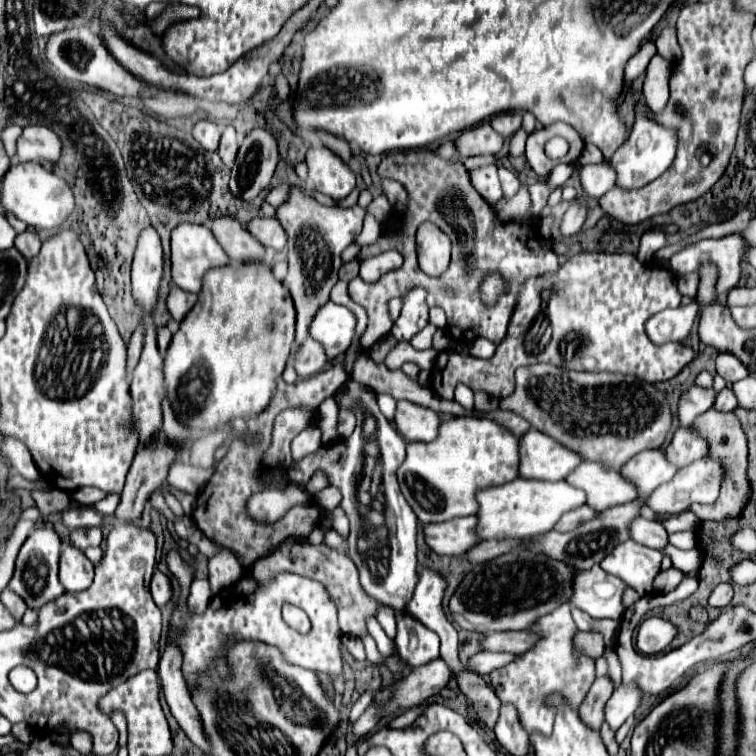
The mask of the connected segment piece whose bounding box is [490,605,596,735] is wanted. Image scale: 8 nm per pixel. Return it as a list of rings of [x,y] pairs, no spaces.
[[[570,605],[558,607],[554,615],[546,615],[546,619],[542,619],[542,623],[538,623],[538,627],[534,627],[532,631],[542,631],[546,639],[542,639],[542,643],[538,643],[534,651],[520,655],[518,663],[510,663],[510,667],[502,667],[502,671],[494,671],[490,679],[498,699],[514,703],[514,707],[518,707],[522,727],[528,733],[542,731],[544,735],[550,735],[554,723],[554,709],[544,705],[544,697],[548,693],[564,693],[570,699],[570,705],[578,709],[594,681],[596,669],[594,669],[594,659],[590,659],[584,653],[578,653],[574,647],[576,623],[570,615]]]

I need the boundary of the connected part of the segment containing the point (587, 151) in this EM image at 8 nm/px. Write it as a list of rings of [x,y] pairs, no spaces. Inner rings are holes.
[[[586,144],[578,159],[581,166],[587,164],[598,164],[601,161],[601,151],[593,144]]]

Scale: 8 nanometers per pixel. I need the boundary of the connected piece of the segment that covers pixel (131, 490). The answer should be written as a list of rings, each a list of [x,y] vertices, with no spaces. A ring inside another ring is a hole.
[[[160,437],[152,449],[142,447],[136,453],[134,463],[126,477],[124,491],[120,495],[120,505],[114,513],[118,521],[134,523],[136,519],[142,517],[148,497],[164,483],[168,467],[172,461],[176,461],[176,457],[178,457],[176,447],[168,445]]]

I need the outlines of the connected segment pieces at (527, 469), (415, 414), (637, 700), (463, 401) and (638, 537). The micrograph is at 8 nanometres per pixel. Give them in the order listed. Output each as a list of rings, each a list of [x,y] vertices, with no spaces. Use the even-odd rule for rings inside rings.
[[[530,429],[520,439],[520,475],[542,481],[562,481],[580,463],[584,463],[578,451],[562,447],[550,435]]]
[[[398,401],[394,423],[400,435],[408,441],[434,441],[438,437],[442,419],[428,407],[410,401]]]
[[[636,683],[618,685],[606,703],[606,721],[616,731],[640,707],[644,691]]]
[[[458,385],[456,387],[456,397],[454,397],[462,407],[466,407],[466,409],[472,409],[474,407],[474,397],[472,397],[472,389],[470,387],[466,387],[466,385]]]
[[[642,517],[638,519],[638,523],[634,523],[632,539],[652,549],[664,549],[668,545],[668,531],[662,527],[662,523]]]

